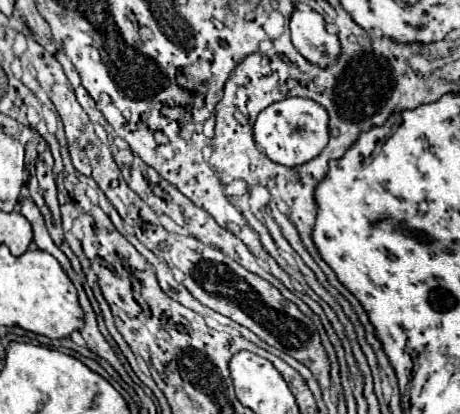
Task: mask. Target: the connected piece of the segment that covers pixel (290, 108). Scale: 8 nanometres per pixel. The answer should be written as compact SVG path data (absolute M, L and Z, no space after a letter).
M290 97L280 103L272 103L258 115L254 123L254 139L274 163L288 167L304 165L320 155L320 151L328 145L328 113L312 99Z

